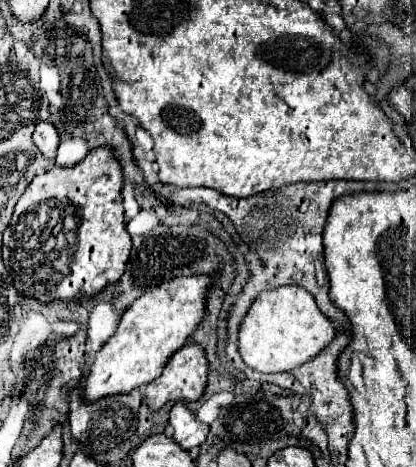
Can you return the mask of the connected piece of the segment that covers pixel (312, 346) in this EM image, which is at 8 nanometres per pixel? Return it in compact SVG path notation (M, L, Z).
M284 285L260 293L240 327L240 355L260 373L284 373L304 365L336 337L334 323L320 313L314 297L300 285Z

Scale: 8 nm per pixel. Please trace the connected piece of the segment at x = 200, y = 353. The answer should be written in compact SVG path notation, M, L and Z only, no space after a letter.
M188 341L180 351L176 351L172 355L172 359L164 367L162 375L146 385L146 389L144 389L144 401L146 401L146 405L150 409L160 409L168 401L184 401L184 403L198 401L202 397L206 381L208 381L208 369L210 369L210 365L208 365L204 347L198 345L198 343L194 343L194 341Z

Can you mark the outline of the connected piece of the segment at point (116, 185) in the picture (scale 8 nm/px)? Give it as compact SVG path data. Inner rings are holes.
M110 145L88 151L88 155L74 167L54 165L50 171L34 177L16 203L12 221L4 231L2 255L6 265L12 269L16 289L22 289L26 297L36 297L38 301L48 303L54 299L74 299L82 291L84 295L96 295L106 287L106 283L118 281L132 249L132 237L126 231L124 221L122 185L122 167Z

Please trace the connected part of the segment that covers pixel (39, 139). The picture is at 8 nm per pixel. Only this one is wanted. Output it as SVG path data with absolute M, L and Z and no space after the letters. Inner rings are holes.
M40 121L36 125L36 131L34 131L32 137L34 137L34 143L42 151L44 157L48 157L48 159L56 157L56 149L60 145L60 133L58 133L58 129L52 123Z

